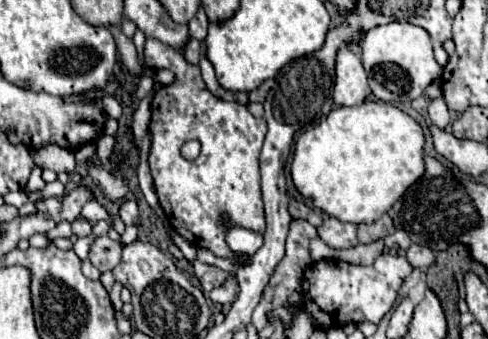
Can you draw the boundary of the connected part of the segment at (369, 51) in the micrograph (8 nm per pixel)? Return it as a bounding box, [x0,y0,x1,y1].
[363,22,443,104]

